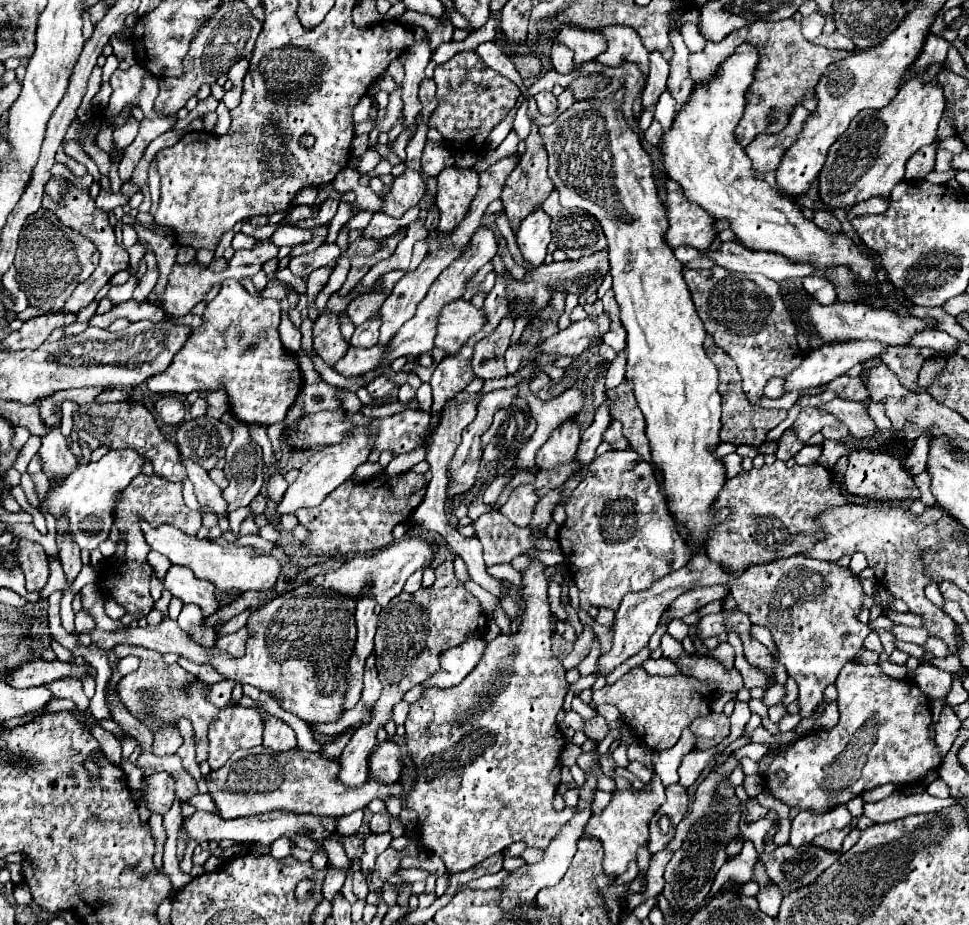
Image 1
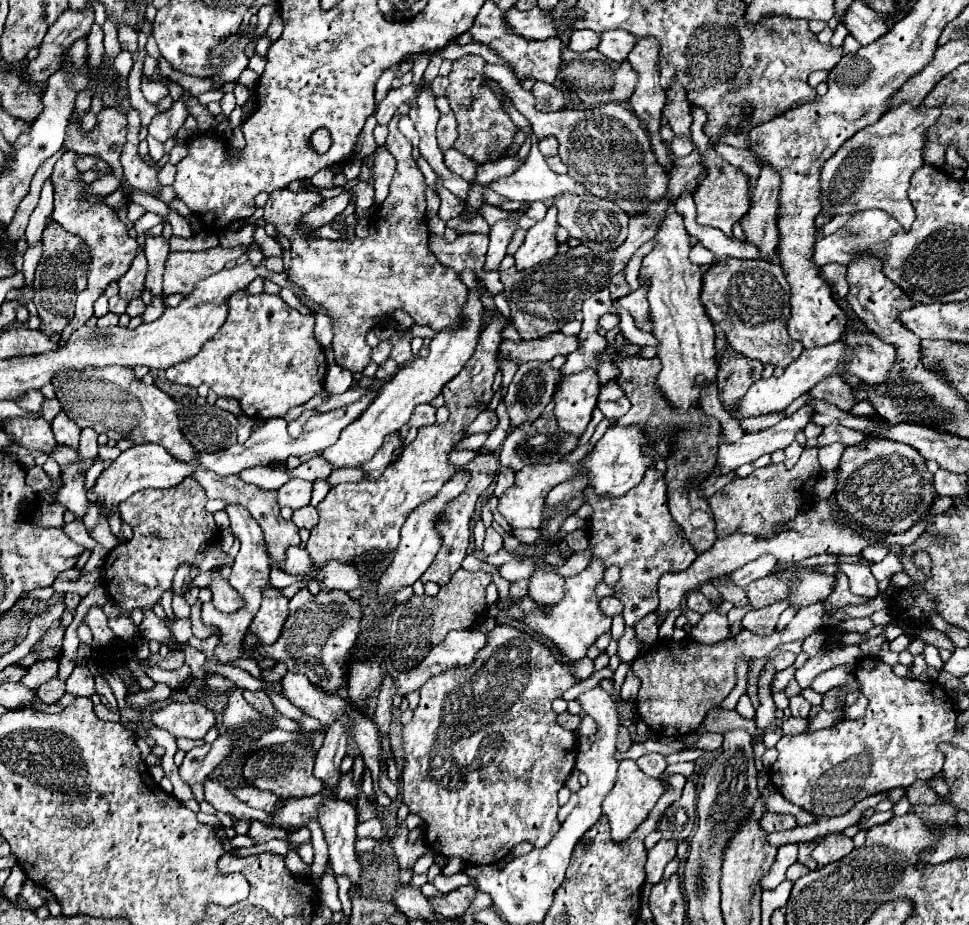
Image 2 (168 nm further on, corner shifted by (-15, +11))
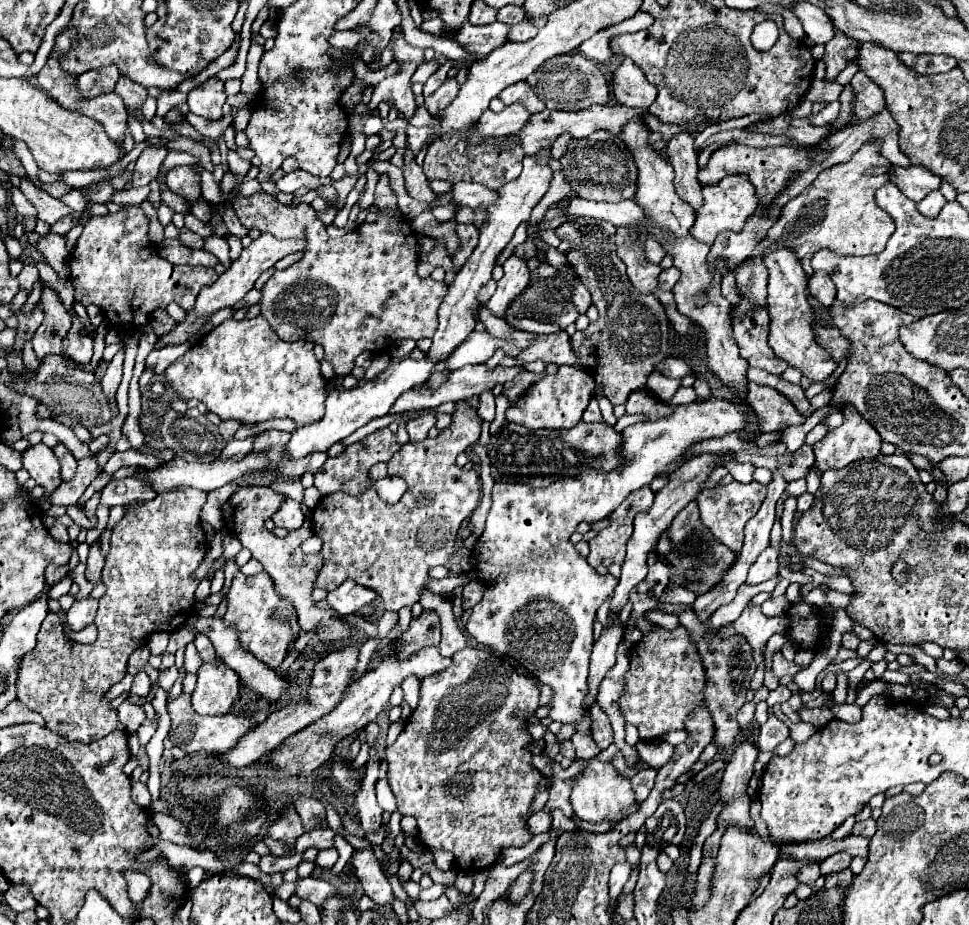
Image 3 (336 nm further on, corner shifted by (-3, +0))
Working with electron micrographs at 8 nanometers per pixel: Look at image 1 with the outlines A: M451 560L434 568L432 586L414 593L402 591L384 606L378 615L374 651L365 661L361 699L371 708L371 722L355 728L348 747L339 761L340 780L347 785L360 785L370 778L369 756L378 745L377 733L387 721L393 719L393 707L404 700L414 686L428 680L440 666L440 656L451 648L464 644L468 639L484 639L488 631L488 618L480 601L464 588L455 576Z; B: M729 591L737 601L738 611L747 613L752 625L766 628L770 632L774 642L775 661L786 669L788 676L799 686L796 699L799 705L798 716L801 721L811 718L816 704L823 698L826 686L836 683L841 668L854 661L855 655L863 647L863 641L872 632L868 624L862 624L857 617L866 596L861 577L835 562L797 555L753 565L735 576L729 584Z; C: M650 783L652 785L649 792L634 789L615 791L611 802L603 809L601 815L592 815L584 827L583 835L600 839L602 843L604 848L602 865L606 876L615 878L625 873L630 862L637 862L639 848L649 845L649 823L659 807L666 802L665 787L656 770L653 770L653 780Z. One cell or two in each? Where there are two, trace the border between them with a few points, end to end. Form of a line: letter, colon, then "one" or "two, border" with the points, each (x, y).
A: two, border (374, 651), (375, 666), (377, 677), (381, 684), (381, 691), (371, 707)
B: one
C: one

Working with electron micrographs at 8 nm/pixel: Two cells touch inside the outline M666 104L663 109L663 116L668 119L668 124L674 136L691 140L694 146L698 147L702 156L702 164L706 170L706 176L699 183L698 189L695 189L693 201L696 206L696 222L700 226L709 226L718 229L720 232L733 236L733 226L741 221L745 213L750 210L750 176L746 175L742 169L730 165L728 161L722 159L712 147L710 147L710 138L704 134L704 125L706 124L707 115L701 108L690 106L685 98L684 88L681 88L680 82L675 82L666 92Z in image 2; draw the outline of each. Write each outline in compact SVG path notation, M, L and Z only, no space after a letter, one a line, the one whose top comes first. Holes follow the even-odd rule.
M680 82L672 84L672 87L666 92L665 101L663 116L665 119L668 119L667 125L672 128L674 136L691 140L693 115Z
M691 106L693 115L693 123L691 126L691 142L698 147L702 156L702 164L706 170L706 176L699 183L698 189L695 189L693 201L696 206L696 222L700 226L709 226L718 229L720 232L733 236L733 226L741 221L745 213L750 210L750 176L746 175L742 169L730 165L728 161L722 159L720 155L712 147L710 147L710 138L704 134L704 125L706 124L707 115L701 108Z

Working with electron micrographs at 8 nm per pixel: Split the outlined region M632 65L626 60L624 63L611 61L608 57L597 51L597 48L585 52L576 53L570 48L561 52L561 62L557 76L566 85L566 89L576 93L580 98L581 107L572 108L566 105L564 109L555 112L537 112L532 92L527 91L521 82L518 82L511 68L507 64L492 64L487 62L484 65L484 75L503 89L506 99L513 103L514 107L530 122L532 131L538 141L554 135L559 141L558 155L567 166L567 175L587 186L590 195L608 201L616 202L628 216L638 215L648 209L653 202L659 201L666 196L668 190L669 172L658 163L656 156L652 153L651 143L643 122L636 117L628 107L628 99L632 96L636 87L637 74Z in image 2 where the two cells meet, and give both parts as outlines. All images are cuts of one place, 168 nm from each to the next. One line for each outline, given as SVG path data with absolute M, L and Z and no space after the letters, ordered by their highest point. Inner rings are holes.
M570 48L561 52L561 62L557 76L566 85L566 89L576 93L580 98L582 107L591 108L597 104L619 102L628 105L628 99L632 96L636 87L637 74L632 65L626 60L624 63L611 61L608 57L597 51L597 48L585 52L576 53Z
M487 62L484 75L498 83L506 99L526 117L538 141L550 135L558 139L557 157L567 166L567 175L583 182L590 195L616 202L628 216L643 213L653 202L666 196L669 172L658 163L643 122L628 105L610 102L577 109L566 105L555 112L537 112L532 92L517 81L507 64Z

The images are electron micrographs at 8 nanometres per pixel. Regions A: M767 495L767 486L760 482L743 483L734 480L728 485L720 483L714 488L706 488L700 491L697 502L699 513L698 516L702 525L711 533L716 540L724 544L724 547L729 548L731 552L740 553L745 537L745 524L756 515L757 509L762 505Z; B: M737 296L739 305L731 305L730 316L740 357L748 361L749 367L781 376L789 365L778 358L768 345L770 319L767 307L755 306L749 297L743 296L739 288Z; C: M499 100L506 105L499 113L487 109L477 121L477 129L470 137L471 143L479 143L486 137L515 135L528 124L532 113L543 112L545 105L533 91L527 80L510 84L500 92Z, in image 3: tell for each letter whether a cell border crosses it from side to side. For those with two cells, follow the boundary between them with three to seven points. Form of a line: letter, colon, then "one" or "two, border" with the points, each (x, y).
A: one
B: one
C: two, border (506, 105), (520, 102), (531, 113)

